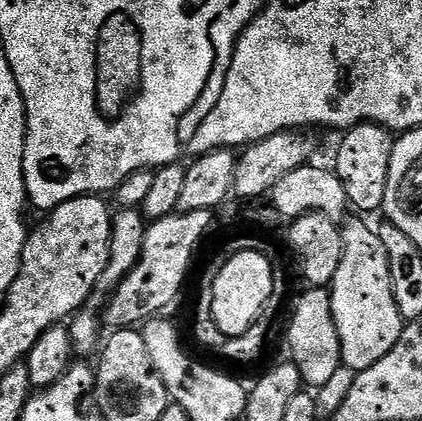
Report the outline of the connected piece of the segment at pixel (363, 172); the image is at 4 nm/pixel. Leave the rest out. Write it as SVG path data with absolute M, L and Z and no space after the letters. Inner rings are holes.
M358 124L355 128L346 129L342 133L343 141L335 152L333 170L341 178L341 186L345 186L348 205L355 208L356 213L376 212L382 209L385 202L385 186L389 182L389 158L393 158L393 146L396 137L390 128L382 128L380 124Z

